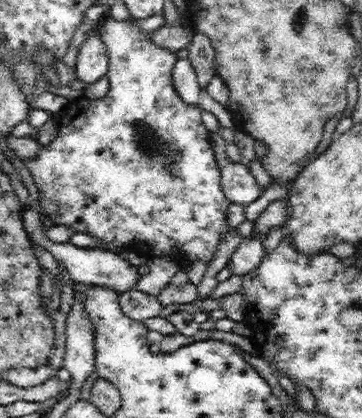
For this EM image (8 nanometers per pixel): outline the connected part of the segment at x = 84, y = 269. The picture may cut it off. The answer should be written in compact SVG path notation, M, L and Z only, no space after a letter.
M30 207L25 208L22 219L22 225L24 225L26 229L26 237L31 240L32 245L40 245L44 249L50 251L57 261L65 265L65 268L67 268L73 280L85 282L90 285L108 287L118 291L120 294L124 294L124 292L134 289L143 277L140 275L140 272L138 272L139 266L120 253L115 253L106 249L78 248L78 246L72 244L60 244L54 242L54 240L50 240L50 238L44 234L41 215Z

